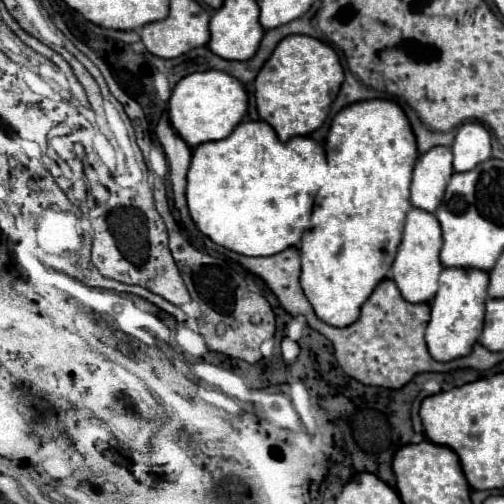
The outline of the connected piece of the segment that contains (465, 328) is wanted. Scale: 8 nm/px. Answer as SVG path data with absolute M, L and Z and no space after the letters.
M443 268L439 290L431 304L431 322L425 330L429 354L439 362L467 356L483 330L483 304L487 300L489 274L477 268Z

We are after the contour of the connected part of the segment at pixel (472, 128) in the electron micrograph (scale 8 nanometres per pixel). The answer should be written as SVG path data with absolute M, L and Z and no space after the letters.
M467 122L459 126L453 152L455 172L467 172L475 164L491 158L491 134L481 122Z

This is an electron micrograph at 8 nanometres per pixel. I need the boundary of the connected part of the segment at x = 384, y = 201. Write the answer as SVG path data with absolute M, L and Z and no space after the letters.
M385 98L361 100L345 106L333 118L323 148L327 162L319 184L325 183L325 186L315 196L315 208L311 208L313 224L301 240L301 288L319 320L335 328L345 328L359 318L361 304L387 276L395 260L403 234L403 220L411 208L409 184L419 152L405 112L399 104Z

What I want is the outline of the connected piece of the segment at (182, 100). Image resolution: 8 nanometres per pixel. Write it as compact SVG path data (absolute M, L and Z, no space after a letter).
M205 70L187 74L177 82L169 100L169 118L183 140L193 148L209 140L227 138L247 112L247 91L237 78L221 70Z

